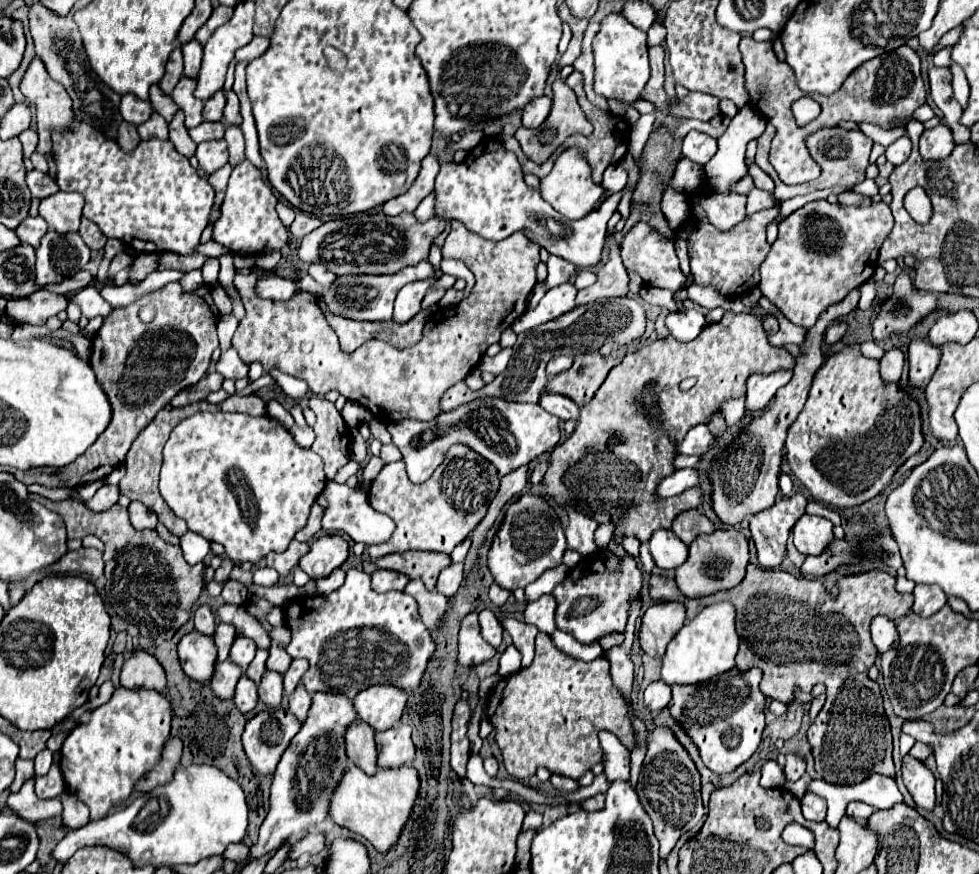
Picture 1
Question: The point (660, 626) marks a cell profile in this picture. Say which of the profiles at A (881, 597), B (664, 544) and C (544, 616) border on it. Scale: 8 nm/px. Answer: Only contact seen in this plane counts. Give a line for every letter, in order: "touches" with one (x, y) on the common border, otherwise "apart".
A: touches (678, 602)
B: apart
C: apart

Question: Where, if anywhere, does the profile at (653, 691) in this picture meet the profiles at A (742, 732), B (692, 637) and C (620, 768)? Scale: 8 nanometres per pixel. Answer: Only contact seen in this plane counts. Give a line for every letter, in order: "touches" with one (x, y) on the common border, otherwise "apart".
A: touches (671, 696)
B: touches (665, 682)
C: apart

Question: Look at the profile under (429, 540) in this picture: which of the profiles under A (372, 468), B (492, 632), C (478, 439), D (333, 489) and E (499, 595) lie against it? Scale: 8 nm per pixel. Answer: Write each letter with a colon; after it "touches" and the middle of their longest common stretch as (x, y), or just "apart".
A: touches (377, 474)
B: apart
C: touches (445, 459)
D: touches (385, 515)
E: apart

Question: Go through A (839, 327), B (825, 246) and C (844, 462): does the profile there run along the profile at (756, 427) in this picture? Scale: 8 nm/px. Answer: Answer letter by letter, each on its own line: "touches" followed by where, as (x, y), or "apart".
A: touches (830, 323)
B: touches (830, 305)
C: touches (800, 411)

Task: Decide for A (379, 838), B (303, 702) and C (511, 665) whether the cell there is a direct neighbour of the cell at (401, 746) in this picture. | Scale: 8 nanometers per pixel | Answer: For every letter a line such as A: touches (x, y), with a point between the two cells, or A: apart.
A: touches (394, 768)
B: apart
C: apart

